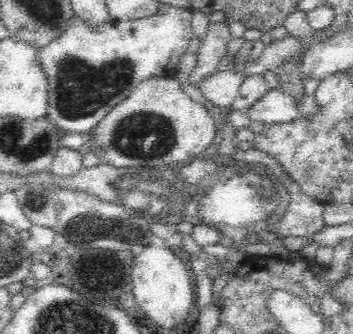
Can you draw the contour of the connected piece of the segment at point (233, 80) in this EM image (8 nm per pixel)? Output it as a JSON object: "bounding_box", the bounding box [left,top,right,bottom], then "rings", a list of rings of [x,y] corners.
{"bounding_box":[198,69,246,108],"rings":[[[240,69],[219,70],[206,78],[198,87],[205,96],[207,105],[229,108],[238,96],[246,75]]]}

